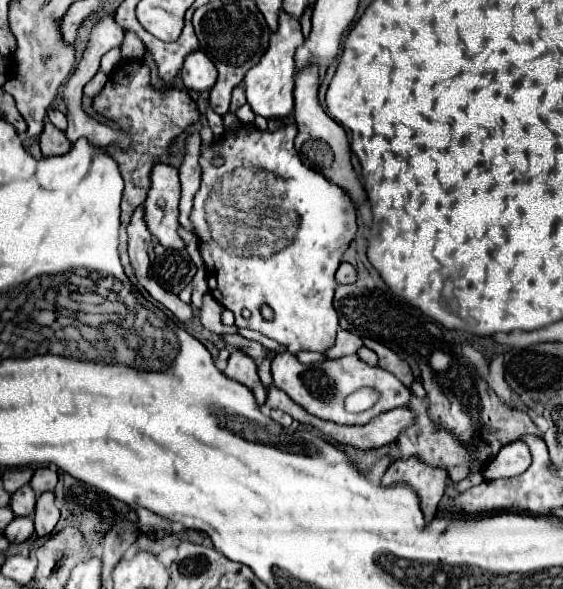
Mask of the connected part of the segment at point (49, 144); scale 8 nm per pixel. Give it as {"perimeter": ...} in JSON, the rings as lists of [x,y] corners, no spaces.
{"perimeter":[[[48,119],[44,121],[44,131],[40,135],[40,149],[44,157],[52,157],[52,155],[64,155],[68,153],[72,147],[72,143],[66,139],[64,131],[56,129]]]}

